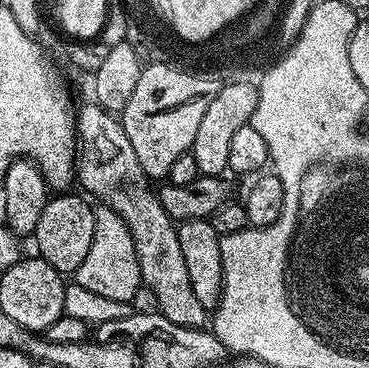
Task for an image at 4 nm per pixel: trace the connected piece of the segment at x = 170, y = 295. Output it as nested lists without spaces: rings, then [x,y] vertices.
[[[88,101],[76,108],[75,118],[77,120],[77,149],[75,152],[75,179],[79,184],[81,182],[80,190],[84,192],[86,196],[92,197],[98,204],[110,207],[115,213],[119,213],[119,217],[127,225],[127,229],[131,233],[131,241],[135,243],[135,253],[137,254],[137,260],[139,261],[139,273],[141,274],[141,281],[144,290],[150,291],[153,294],[156,310],[161,312],[163,317],[167,317],[167,321],[175,321],[175,325],[183,325],[184,327],[205,327],[207,323],[207,309],[203,305],[199,305],[199,301],[195,298],[195,292],[191,290],[191,276],[187,273],[187,265],[183,261],[183,249],[179,246],[179,237],[177,236],[178,224],[167,213],[167,209],[163,209],[161,200],[155,191],[152,191],[151,180],[148,175],[143,173],[143,165],[139,165],[139,157],[135,153],[135,148],[131,145],[131,140],[127,137],[127,133],[123,129],[120,118],[116,114],[110,113],[105,108],[100,107],[95,101]]]

